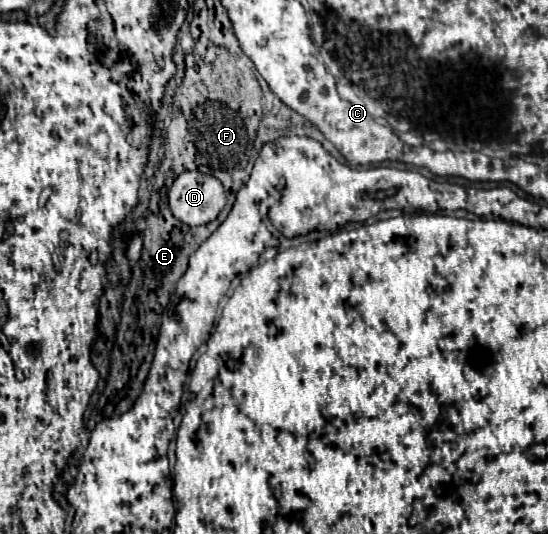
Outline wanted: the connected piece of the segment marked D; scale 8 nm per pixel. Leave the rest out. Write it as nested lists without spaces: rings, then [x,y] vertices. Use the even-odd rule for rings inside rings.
[[[184,171],[168,191],[172,215],[190,225],[208,225],[226,205],[226,189],[214,177],[200,171]]]

